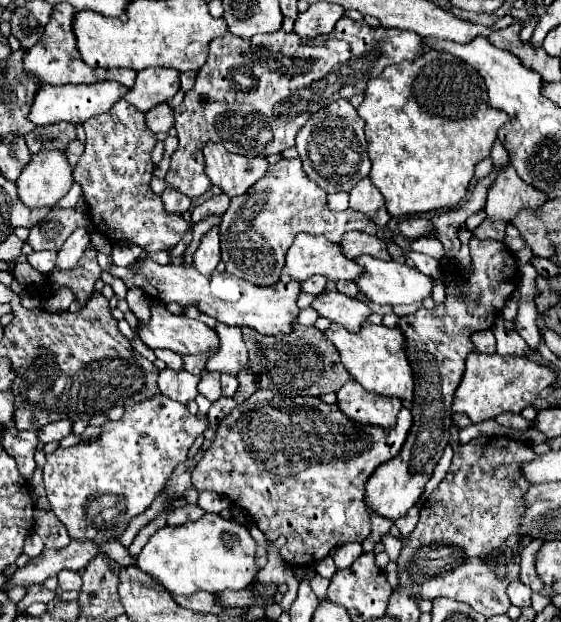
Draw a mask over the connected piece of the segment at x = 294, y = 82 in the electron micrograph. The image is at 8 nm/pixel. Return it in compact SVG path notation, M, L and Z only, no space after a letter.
M342 17L334 31L332 33L326 33L322 37L316 37L316 39L306 39L302 41L302 37L294 37L294 33L284 33L284 31L278 31L278 33L270 33L270 35L254 35L250 39L240 39L240 37L234 37L232 33L226 33L224 37L218 37L210 43L210 55L208 55L208 61L206 65L198 71L196 75L196 83L194 87L184 95L184 101L174 109L174 127L178 131L178 149L174 151L172 155L172 161L170 161L170 168L166 173L166 183L170 187L176 187L180 189L182 193L186 193L188 197L200 197L204 195L212 183L210 179L206 177L204 173L204 161L202 161L202 145L206 145L206 141L218 141L222 143L228 151L232 153L240 153L240 155L248 155L248 157L268 157L272 153L282 153L284 149L288 147L294 147L294 139L296 139L296 133L300 131L300 127L308 121L308 117L314 113L314 111L320 111L322 107L330 105L330 101L336 101L336 99L350 99L352 95L356 93L364 93L366 89L366 83L374 77L378 77L382 73L384 67L388 65L394 65L394 63L402 63L402 61L414 61L418 59L420 55L424 53L424 43L422 43L422 37L416 35L416 33L406 33L406 31L400 31L400 29L372 29L368 27L366 23L356 23L356 21L350 21L348 17Z

